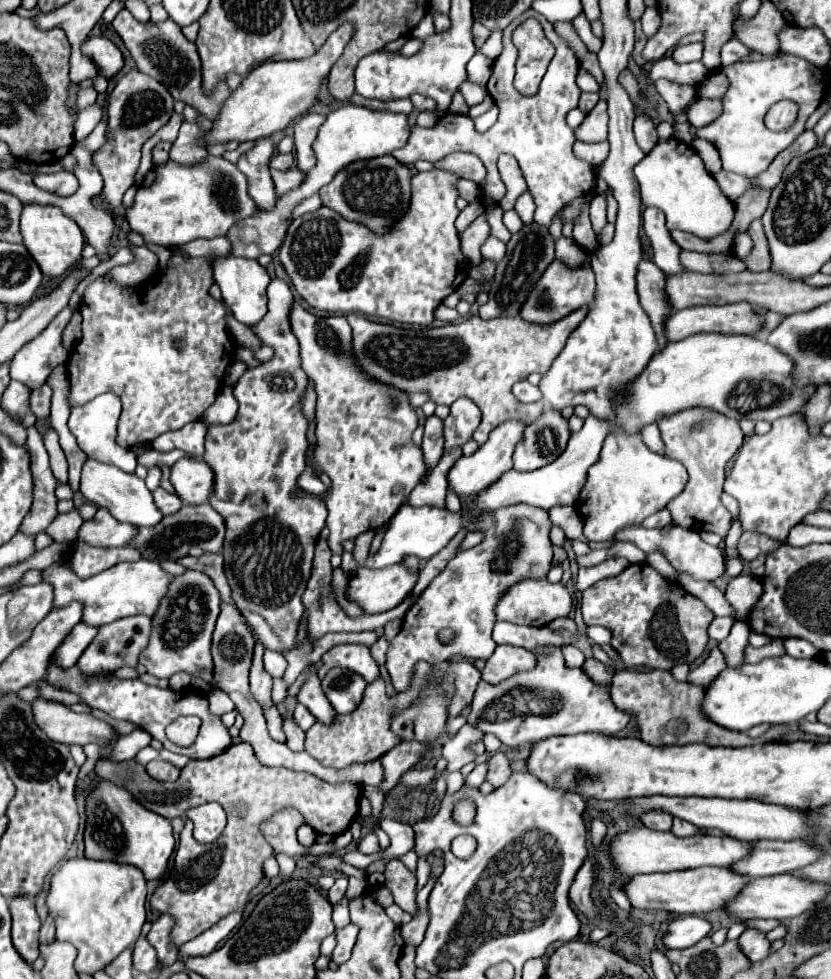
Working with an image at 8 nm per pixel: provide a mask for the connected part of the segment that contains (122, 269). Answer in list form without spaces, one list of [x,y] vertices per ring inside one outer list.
[[[128,246],[134,254],[134,262],[124,264],[124,266],[116,266],[108,272],[108,276],[112,280],[118,280],[120,284],[140,284],[142,280],[146,280],[148,276],[153,275],[158,270],[158,258],[146,246]]]

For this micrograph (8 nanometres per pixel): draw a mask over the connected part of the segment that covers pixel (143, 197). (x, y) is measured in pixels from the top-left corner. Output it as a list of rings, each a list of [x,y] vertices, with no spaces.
[[[208,156],[196,166],[180,166],[168,160],[164,166],[152,168],[140,184],[126,218],[130,228],[142,234],[148,244],[170,248],[196,238],[224,236],[236,220],[254,214],[254,210],[256,204],[246,192],[246,178],[236,164],[230,164],[222,156]]]

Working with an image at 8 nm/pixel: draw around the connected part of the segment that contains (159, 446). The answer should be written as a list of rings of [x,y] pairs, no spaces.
[[[194,422],[178,432],[166,432],[166,436],[160,436],[158,440],[154,440],[152,446],[154,450],[160,450],[160,452],[170,452],[178,448],[192,458],[202,458],[204,436],[206,436],[206,428],[200,422]]]

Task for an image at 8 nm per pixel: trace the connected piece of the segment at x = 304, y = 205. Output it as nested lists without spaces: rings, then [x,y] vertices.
[[[314,195],[306,200],[303,200],[292,212],[293,220],[302,216],[305,212],[313,212],[322,206],[322,201],[319,195]]]

